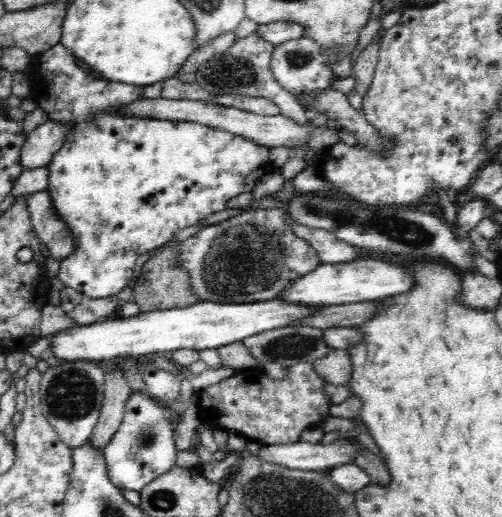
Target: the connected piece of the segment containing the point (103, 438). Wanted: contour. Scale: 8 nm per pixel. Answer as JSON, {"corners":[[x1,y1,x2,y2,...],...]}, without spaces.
{"corners":[[106,368,103,407,97,425,88,442,96,452,102,452,111,437,120,429,125,415,125,403,133,392,120,370]]}

